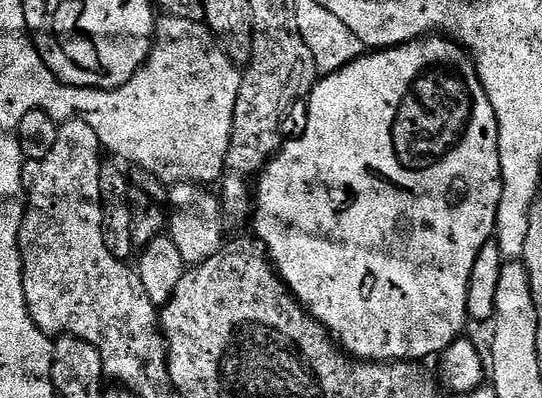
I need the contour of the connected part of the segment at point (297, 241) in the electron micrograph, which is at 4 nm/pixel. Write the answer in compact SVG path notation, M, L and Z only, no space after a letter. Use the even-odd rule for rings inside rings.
M425 35L415 41L407 41L405 45L393 45L391 49L381 49L379 51L365 52L363 57L357 57L354 61L349 61L341 69L329 72L329 77L321 76L316 84L312 86L311 93L306 98L308 104L308 118L304 121L304 130L300 137L293 141L285 140L280 148L272 154L267 165L260 170L258 180L254 185L254 217L256 213L256 234L255 240L259 242L265 253L268 254L269 261L272 262L280 278L292 293L292 296L300 302L300 306L319 325L323 325L332 335L332 340L337 342L345 353L359 357L361 361L415 361L419 362L420 357L439 355L444 352L450 343L454 343L461 336L464 323L469 320L467 313L467 287L470 283L471 269L478 258L478 251L482 246L489 244L493 240L496 232L496 216L498 215L498 203L502 199L502 175L500 174L500 156L498 155L498 119L494 115L494 107L486 95L486 91L480 82L480 76L476 74L476 65L468 51L455 41L443 35Z

